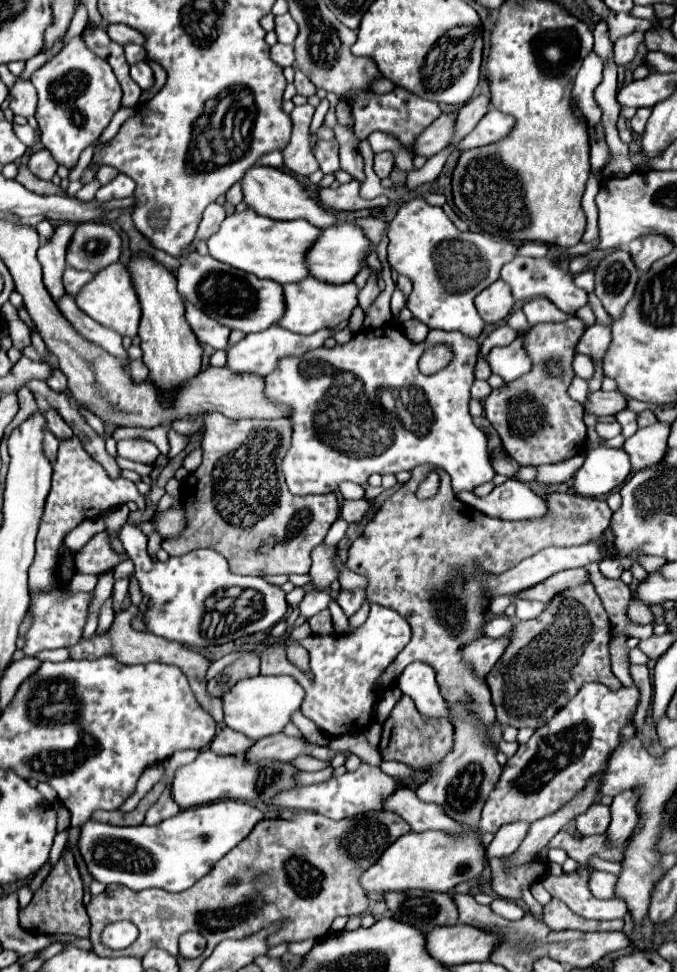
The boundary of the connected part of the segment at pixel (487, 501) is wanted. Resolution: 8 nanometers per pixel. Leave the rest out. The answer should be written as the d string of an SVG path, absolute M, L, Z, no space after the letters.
M508 478L504 484L496 486L488 496L478 498L474 494L458 494L458 498L484 512L492 518L502 520L526 520L526 518L544 518L548 514L548 506L544 498L536 496L528 484Z

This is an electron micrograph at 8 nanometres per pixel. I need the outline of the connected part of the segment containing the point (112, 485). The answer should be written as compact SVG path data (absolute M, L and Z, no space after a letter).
M78 436L60 440L58 458L52 464L52 488L48 494L42 526L40 526L38 538L36 538L36 558L34 558L34 564L30 566L30 592L32 590L50 590L54 586L54 582L56 582L54 570L58 564L56 552L60 550L64 536L70 530L74 530L84 520L98 518L100 514L130 501L134 501L140 511L146 507L145 499L138 494L136 484L126 478L110 480L104 474L104 468L86 454Z

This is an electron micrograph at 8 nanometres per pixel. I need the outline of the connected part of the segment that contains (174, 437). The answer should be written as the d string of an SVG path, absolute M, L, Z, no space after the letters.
M168 430L168 438L170 438L170 454L168 454L168 458L174 458L176 454L180 454L180 452L186 448L188 436L178 434L178 432L174 432L174 430Z

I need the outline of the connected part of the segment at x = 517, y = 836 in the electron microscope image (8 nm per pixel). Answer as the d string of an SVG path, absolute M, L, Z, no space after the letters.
M512 822L512 824L502 826L494 834L494 840L490 842L490 846L486 848L486 858L492 860L492 858L510 856L520 846L520 842L524 840L524 836L528 832L528 826L530 824L524 824L524 822Z

